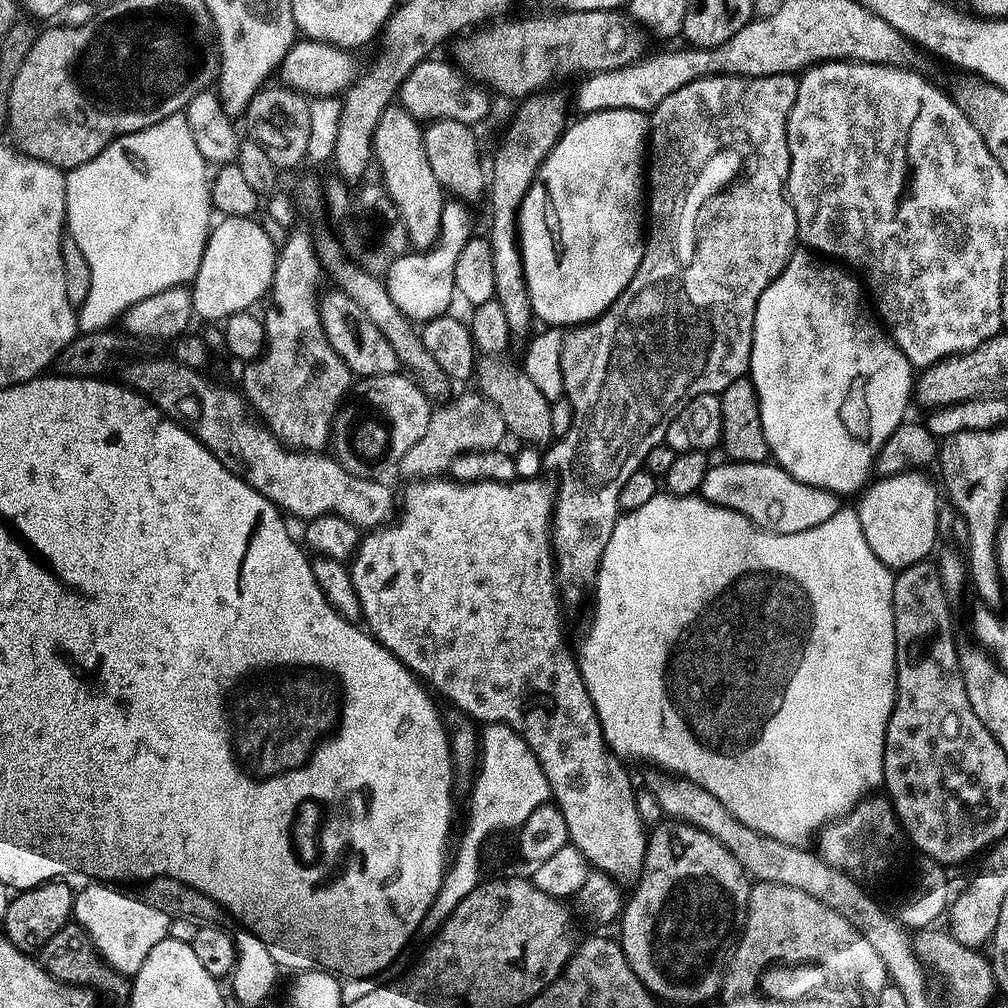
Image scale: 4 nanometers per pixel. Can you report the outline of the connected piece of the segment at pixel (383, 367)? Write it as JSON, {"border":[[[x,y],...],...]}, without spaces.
{"border":[[[339,290],[325,291],[320,298],[320,321],[322,330],[330,342],[330,346],[346,362],[346,366],[357,377],[377,376],[380,373],[392,373],[399,369],[397,355],[383,337],[378,326],[374,326],[362,310],[358,310],[357,302],[352,302],[344,292]]]}

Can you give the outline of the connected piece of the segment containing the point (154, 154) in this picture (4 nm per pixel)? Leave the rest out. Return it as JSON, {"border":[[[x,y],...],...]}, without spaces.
{"border":[[[176,112],[149,128],[128,132],[107,144],[90,162],[71,169],[65,175],[66,232],[78,242],[78,250],[90,265],[90,294],[78,306],[81,333],[102,332],[113,327],[124,311],[150,294],[167,288],[191,285],[198,274],[207,244],[210,221],[214,216],[210,191],[210,168],[194,146],[194,134],[188,129],[188,117]]]}

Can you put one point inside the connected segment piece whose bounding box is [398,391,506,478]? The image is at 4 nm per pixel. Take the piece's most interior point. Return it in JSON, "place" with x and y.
{"place":[469,423]}

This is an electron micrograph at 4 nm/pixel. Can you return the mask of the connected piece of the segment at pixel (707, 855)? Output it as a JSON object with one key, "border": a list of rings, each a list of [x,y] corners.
{"border":[[[668,818],[648,832],[644,869],[640,871],[634,887],[636,889],[630,892],[623,912],[618,916],[618,943],[634,974],[661,1001],[681,1000],[684,1004],[704,1004],[715,996],[717,999],[724,983],[729,957],[716,955],[727,940],[732,942],[739,937],[744,920],[748,917],[750,876],[744,867],[722,842],[706,830],[684,823],[683,820]]]}

